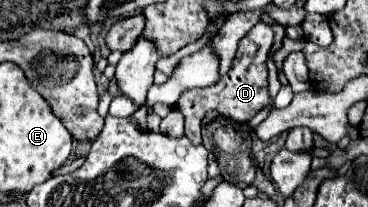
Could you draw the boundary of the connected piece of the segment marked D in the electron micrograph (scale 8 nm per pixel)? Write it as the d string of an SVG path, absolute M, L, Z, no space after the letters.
M260 21L256 23L256 27L252 27L252 31L240 39L238 51L236 51L236 59L234 65L230 69L230 75L224 75L220 81L216 81L212 87L202 87L202 89L192 89L192 91L184 91L184 95L180 97L180 101L176 103L174 109L178 109L184 119L186 119L186 137L190 139L190 143L200 145L202 137L200 137L200 121L208 111L218 111L220 115L246 125L262 107L266 107L268 101L268 69L266 69L266 57L268 51L274 43L274 31L268 23Z

